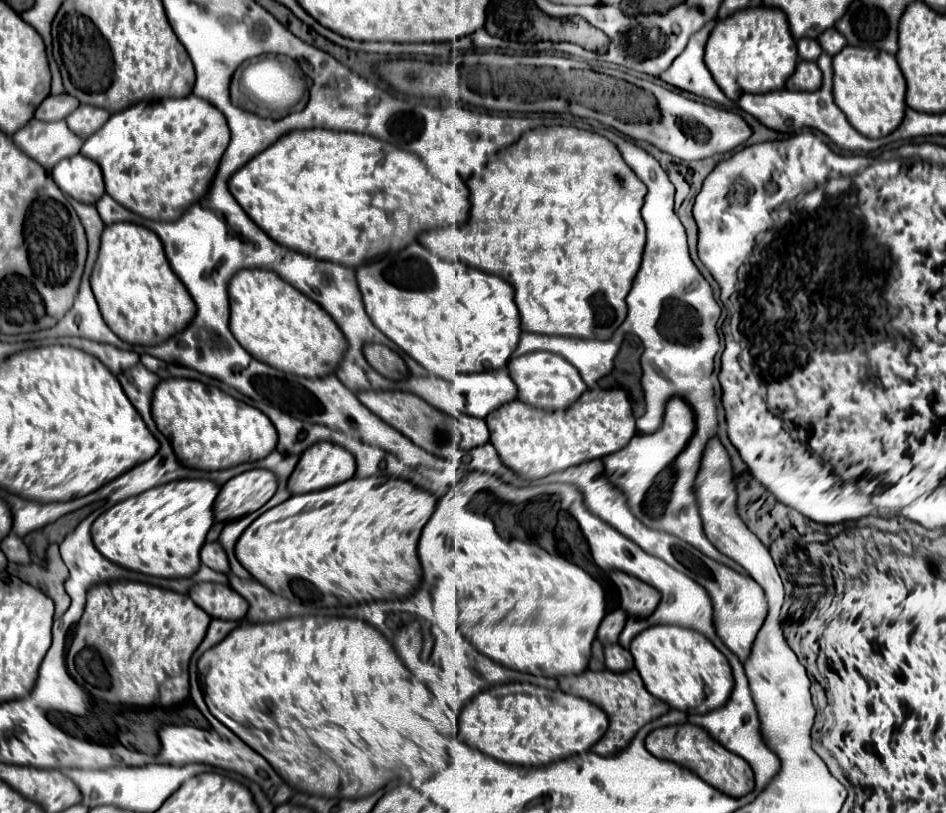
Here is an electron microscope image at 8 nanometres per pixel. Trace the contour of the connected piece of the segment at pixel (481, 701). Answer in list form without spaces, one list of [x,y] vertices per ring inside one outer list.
[[[533,684],[491,686],[469,700],[459,716],[459,736],[467,746],[515,766],[545,766],[587,752],[601,740],[607,726],[607,714],[595,704]]]

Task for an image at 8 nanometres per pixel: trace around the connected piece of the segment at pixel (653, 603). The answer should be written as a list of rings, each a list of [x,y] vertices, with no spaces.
[[[611,572],[611,580],[619,590],[619,598],[621,598],[621,608],[627,612],[627,616],[631,618],[647,618],[655,612],[661,596],[659,590],[655,590],[653,586],[631,578],[623,572]]]

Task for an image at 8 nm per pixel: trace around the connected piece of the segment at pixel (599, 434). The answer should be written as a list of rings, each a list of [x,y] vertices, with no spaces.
[[[621,388],[587,390],[569,410],[559,412],[543,412],[513,400],[511,404],[491,412],[485,422],[499,458],[523,480],[539,480],[587,460],[605,458],[625,448],[637,434],[629,398]]]

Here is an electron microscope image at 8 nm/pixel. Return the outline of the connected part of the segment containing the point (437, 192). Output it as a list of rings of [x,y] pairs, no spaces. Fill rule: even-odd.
[[[295,130],[285,134],[281,140],[277,140],[271,148],[267,148],[265,152],[257,154],[253,160],[249,160],[241,170],[237,170],[233,174],[233,178],[229,180],[229,190],[235,196],[235,200],[243,206],[243,210],[253,218],[255,224],[259,224],[259,228],[263,228],[277,244],[287,246],[291,250],[297,250],[301,254],[307,254],[311,258],[319,258],[319,260],[327,260],[327,262],[335,262],[341,266],[351,266],[357,268],[359,264],[369,262],[371,258],[385,254],[385,252],[399,252],[403,250],[407,244],[415,242],[417,236],[421,232],[427,230],[437,230],[437,228],[445,228],[445,226],[459,226],[467,222],[467,212],[455,204],[443,204],[443,184],[439,178],[431,176],[425,168],[425,164],[419,160],[419,156],[407,152],[407,150],[399,150],[397,146],[377,140],[373,136],[365,136],[365,134],[353,134],[353,132],[333,132],[333,130]]]

